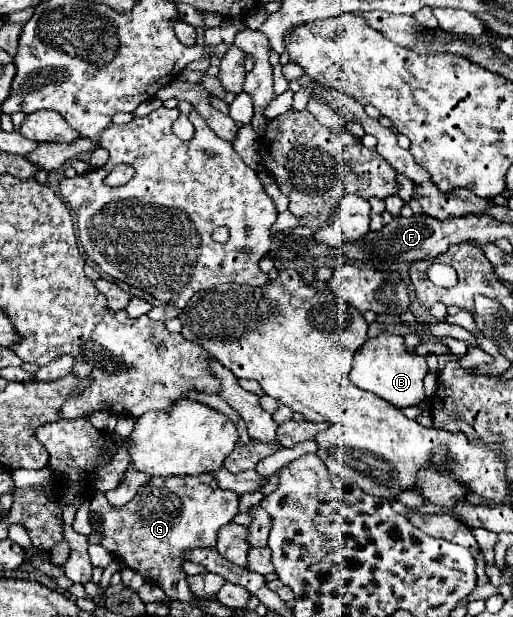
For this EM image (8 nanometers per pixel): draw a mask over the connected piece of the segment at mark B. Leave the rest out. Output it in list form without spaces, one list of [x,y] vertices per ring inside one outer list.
[[[378,335],[374,339],[368,339],[354,357],[354,367],[352,367],[352,383],[364,391],[370,391],[388,403],[392,403],[398,409],[418,405],[420,401],[426,399],[424,395],[424,385],[422,379],[428,373],[428,365],[424,357],[412,353],[412,349],[406,347],[404,339],[400,335]]]

